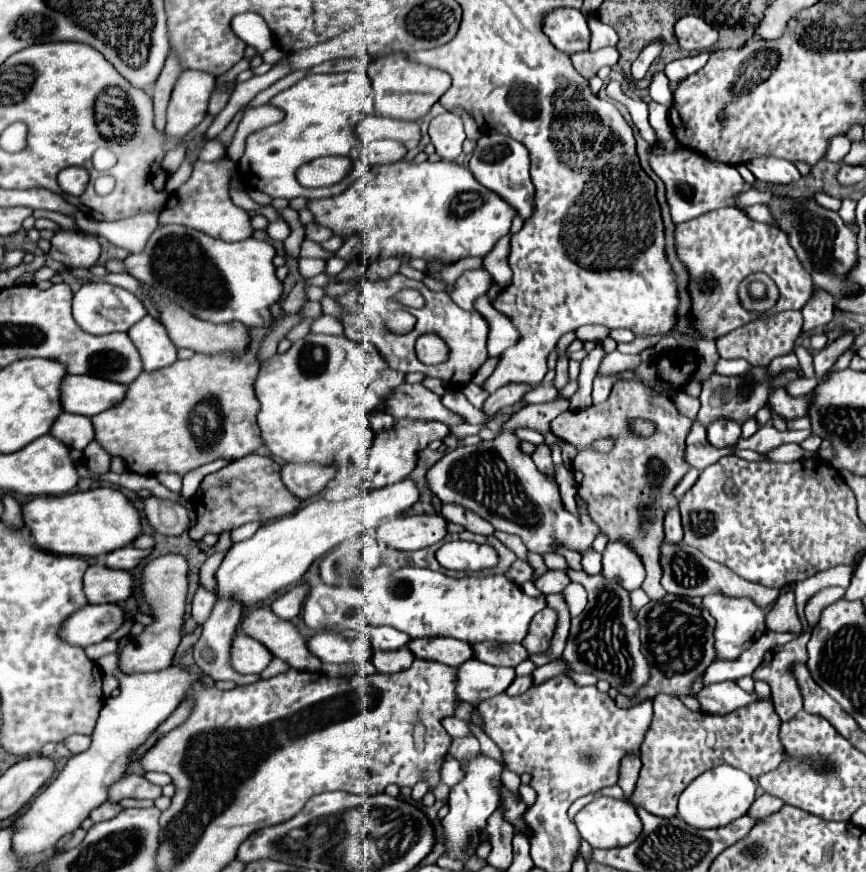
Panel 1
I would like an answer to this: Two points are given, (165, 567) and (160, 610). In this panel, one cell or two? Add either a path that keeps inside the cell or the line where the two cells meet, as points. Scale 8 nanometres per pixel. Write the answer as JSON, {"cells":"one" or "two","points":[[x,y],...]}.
{"cells":"one","points":[[158,583]]}

